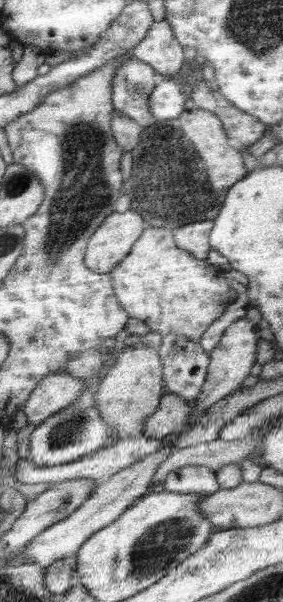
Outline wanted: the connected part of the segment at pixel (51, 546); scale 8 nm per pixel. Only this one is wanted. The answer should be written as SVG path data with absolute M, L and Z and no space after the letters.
M159 448L157 452L145 456L135 465L98 481L90 499L66 519L46 528L41 535L37 536L22 552L23 559L36 562L39 566L49 567L57 561L63 561L68 556L75 555L91 535L95 535L97 531L101 531L108 524L114 523L118 516L126 511L126 508L151 491L154 474L158 471L159 465L173 453L173 450L175 449Z

